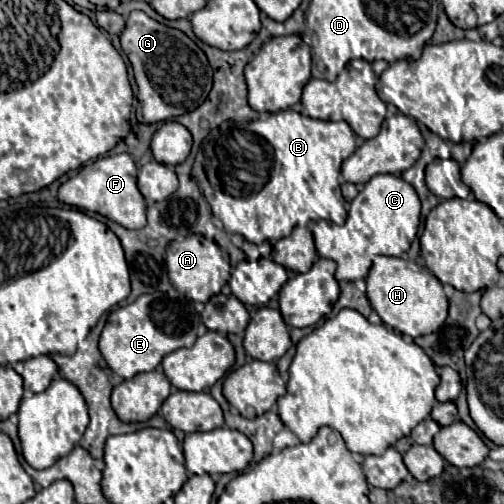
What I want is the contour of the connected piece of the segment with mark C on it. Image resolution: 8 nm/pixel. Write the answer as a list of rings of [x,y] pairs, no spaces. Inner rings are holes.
[[[375,175],[349,205],[343,225],[325,219],[309,221],[317,253],[337,263],[337,281],[365,279],[375,255],[401,257],[409,251],[421,221],[421,201],[415,189],[397,175]]]

